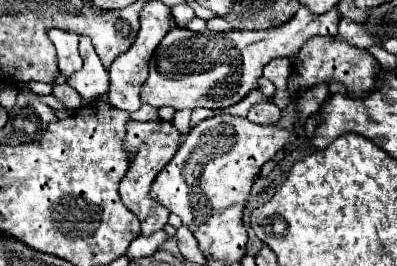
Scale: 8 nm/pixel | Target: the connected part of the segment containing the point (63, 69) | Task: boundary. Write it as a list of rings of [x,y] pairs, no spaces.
[[[50,29],[48,35],[58,51],[60,73],[70,77],[72,73],[76,73],[82,67],[82,57],[78,53],[78,37],[74,33],[62,31],[62,29]]]

